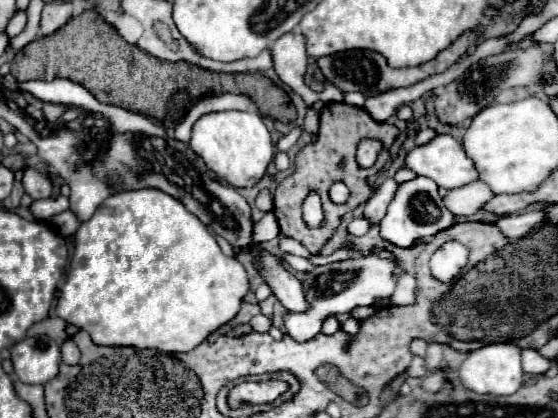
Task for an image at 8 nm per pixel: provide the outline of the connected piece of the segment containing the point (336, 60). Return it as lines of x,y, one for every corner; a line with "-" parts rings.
483,21
483,23
481,23
479,27
475,27
473,31
463,33
455,43
451,43
447,49
443,49
433,61
423,63
423,65
417,65
417,67
405,67
405,69
389,67
383,55
379,55
379,53
375,53
375,51
369,51
369,49
355,49
355,51
343,51
343,53
327,55
327,57
321,57
321,59
317,61
317,65
321,67
323,75
325,75
335,87
339,87
343,93
347,93
347,91
359,91
359,93
363,93
365,97
375,97
375,95
385,93
385,91
391,91
391,89
411,87
411,85
423,81
423,79
429,77
429,75
447,71
455,61
459,61
459,59
465,55
471,35
473,35
473,33
477,33
477,35
483,33
483,31
485,31
485,25
487,25
487,21

